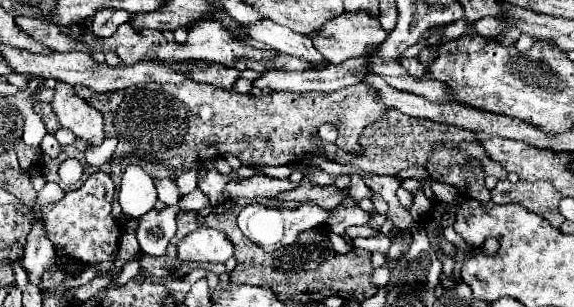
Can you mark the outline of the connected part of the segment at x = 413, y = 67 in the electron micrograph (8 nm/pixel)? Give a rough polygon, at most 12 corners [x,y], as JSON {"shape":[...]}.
{"shape":[[418,58],[400,62],[414,78],[424,76],[424,66]]}

